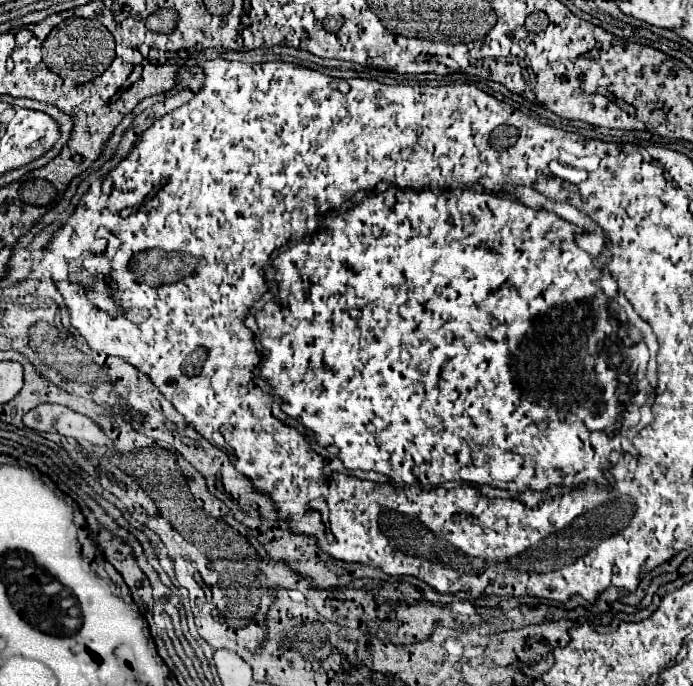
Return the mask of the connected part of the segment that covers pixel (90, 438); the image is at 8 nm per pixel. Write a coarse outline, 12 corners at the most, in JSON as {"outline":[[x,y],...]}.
{"outline":[[38,404],[24,426],[94,446],[114,440],[86,414],[60,404]]}

